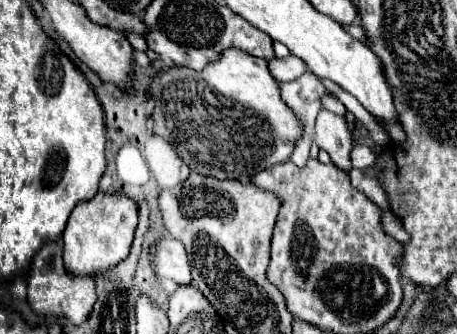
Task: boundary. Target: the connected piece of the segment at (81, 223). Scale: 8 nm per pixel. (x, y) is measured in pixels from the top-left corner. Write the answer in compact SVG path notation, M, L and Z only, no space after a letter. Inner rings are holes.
M98 191L92 199L74 207L64 229L64 265L72 275L100 275L118 265L130 253L134 229L138 225L138 203L120 193Z

